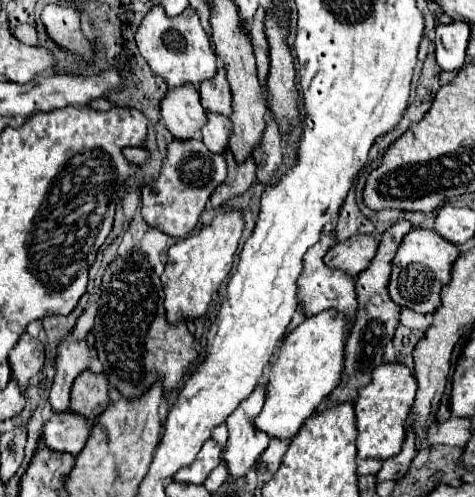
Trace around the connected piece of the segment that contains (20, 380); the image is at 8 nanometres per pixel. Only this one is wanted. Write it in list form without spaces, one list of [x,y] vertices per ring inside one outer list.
[[[23,334],[9,354],[11,372],[21,390],[29,388],[29,380],[41,372],[43,362],[45,362],[45,348],[41,340]]]

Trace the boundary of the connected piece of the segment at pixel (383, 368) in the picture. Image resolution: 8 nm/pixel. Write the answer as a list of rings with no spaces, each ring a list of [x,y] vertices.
[[[387,362],[373,370],[373,380],[359,390],[355,402],[357,418],[357,456],[359,458],[381,458],[387,460],[397,456],[405,438],[405,420],[415,402],[415,378],[405,364]]]

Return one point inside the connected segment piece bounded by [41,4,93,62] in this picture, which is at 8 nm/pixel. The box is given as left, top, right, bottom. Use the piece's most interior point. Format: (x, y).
(63, 24)

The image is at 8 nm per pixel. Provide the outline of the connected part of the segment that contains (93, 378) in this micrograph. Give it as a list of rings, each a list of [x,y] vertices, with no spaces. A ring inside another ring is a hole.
[[[85,370],[75,378],[71,390],[71,406],[69,406],[71,412],[95,420],[109,404],[111,404],[109,382],[105,372],[95,374],[91,370]]]

